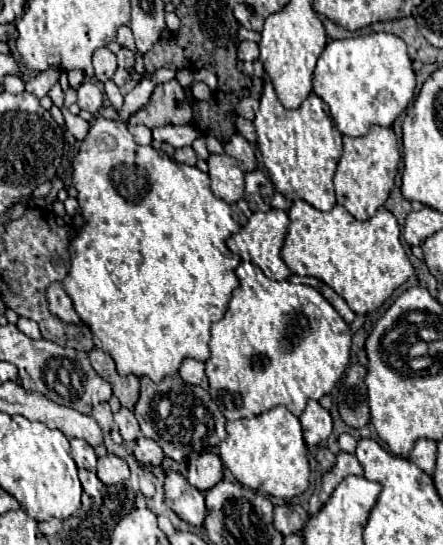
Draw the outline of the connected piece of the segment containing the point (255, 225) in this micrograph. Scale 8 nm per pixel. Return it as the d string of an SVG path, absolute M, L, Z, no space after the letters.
M283 210L255 212L238 233L227 239L226 245L242 261L252 262L259 266L267 278L287 280L291 276L291 272L285 266L285 262L281 260L281 246L283 246L283 240L285 240L285 234L287 234L287 226L289 226L289 216Z

